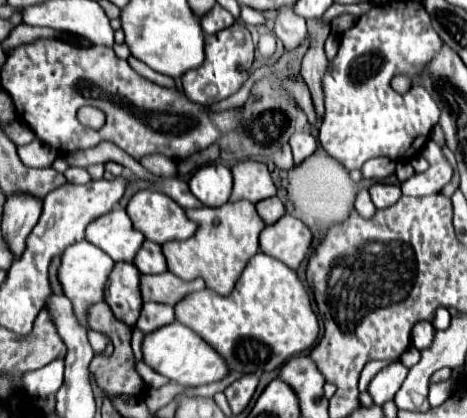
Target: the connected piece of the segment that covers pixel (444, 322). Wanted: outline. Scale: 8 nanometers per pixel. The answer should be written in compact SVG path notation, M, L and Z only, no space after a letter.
M436 308L434 316L432 316L432 326L436 330L444 330L444 328L450 326L450 314L448 314L446 308Z

